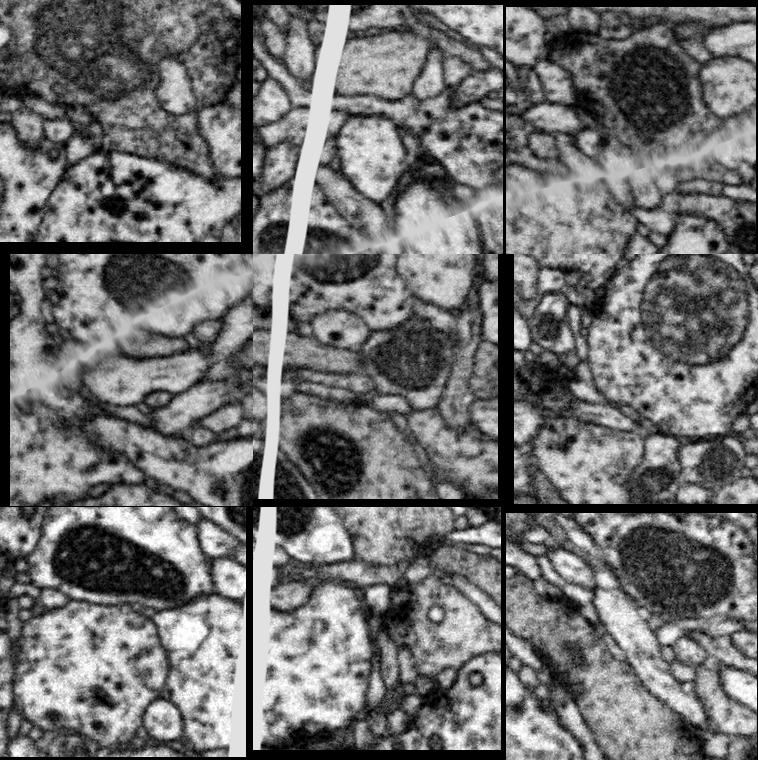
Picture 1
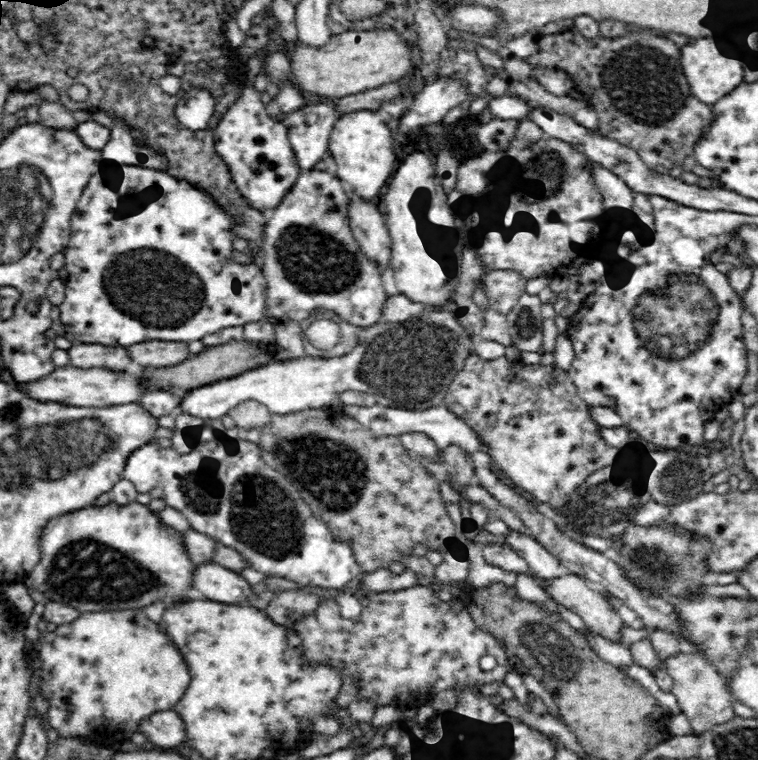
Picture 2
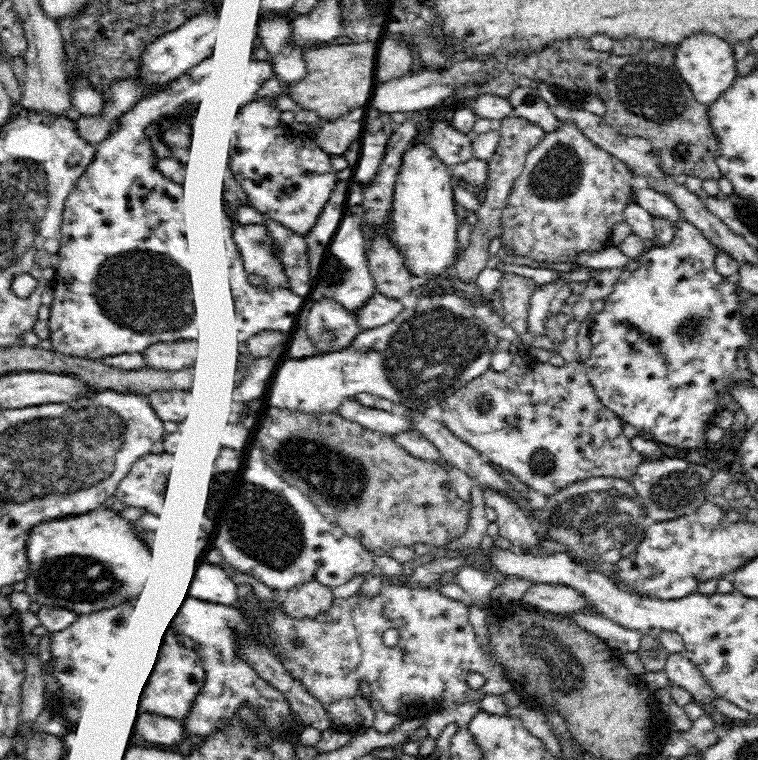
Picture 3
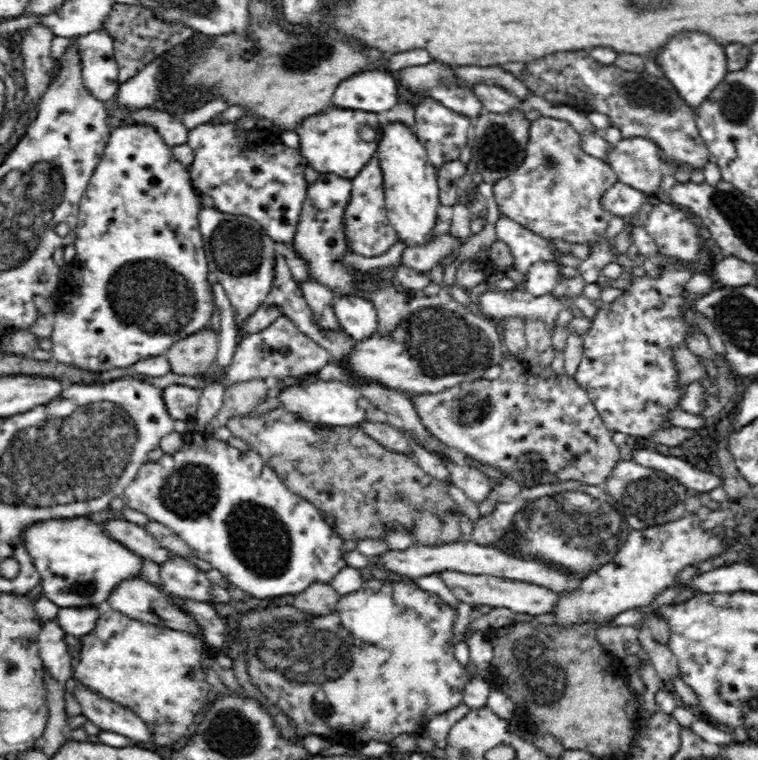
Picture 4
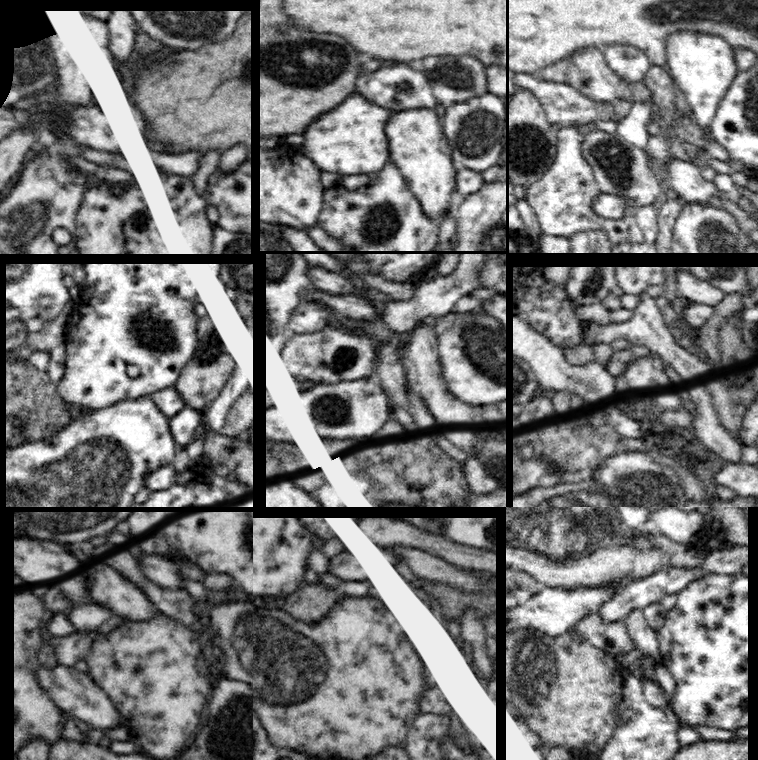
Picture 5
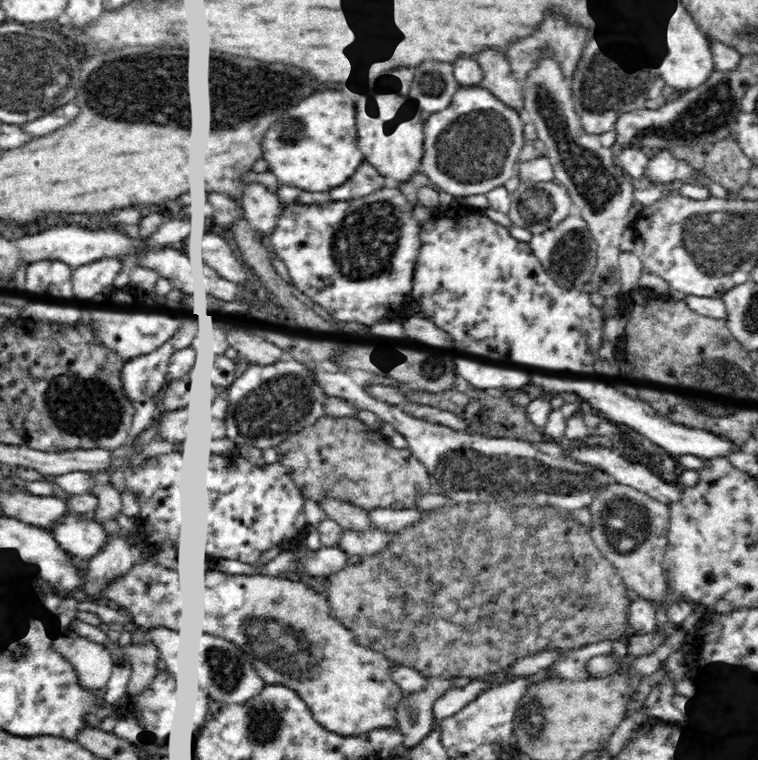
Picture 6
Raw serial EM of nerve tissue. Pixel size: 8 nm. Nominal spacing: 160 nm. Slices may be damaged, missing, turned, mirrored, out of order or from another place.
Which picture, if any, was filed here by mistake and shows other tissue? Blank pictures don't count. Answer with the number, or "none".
none

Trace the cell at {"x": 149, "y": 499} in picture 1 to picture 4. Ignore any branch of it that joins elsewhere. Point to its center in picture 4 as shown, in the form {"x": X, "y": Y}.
{"x": 79, "y": 567}

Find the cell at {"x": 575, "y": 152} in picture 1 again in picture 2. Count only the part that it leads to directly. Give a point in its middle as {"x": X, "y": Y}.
{"x": 618, "y": 199}

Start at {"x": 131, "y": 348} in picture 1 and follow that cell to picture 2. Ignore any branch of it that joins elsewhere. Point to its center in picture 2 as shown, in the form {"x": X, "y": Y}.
{"x": 154, "y": 354}

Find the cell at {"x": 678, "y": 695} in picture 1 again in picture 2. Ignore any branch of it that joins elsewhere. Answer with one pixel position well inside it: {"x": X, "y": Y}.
{"x": 572, "y": 591}

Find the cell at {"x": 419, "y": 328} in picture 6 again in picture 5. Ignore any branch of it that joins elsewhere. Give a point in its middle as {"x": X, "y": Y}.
{"x": 595, "y": 384}

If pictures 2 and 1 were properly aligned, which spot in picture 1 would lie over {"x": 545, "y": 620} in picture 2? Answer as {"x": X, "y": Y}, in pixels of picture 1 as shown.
{"x": 560, "y": 625}

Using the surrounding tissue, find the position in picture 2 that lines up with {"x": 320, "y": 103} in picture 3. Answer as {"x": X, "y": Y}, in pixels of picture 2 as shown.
{"x": 291, "y": 96}

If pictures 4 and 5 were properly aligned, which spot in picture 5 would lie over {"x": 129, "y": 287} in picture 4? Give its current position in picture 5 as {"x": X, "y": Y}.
{"x": 130, "y": 311}

